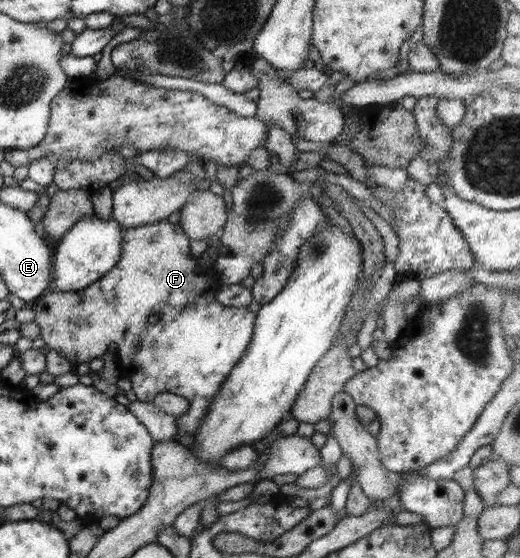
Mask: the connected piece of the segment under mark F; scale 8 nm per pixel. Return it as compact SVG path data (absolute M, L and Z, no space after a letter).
M161 220L160 222L151 225L140 225L137 227L126 228L123 232L123 244L121 244L121 257L113 269L110 269L99 281L89 284L85 289L77 289L77 291L47 291L37 301L34 301L33 311L35 311L35 323L40 327L40 337L44 339L46 345L49 345L49 350L55 349L62 354L73 365L80 363L89 363L95 357L105 355L109 343L113 343L118 349L118 357L123 365L122 375L129 377L131 381L131 389L137 396L137 400L144 402L153 402L153 398L159 393L174 393L180 395L188 401L188 409L183 415L176 417L177 427L179 427L179 436L192 434L197 432L203 416L207 414L211 400L219 393L221 384L225 382L225 378L229 372L237 365L237 362L243 357L251 338L253 337L254 322L256 313L249 311L248 307L233 308L229 306L222 306L215 298L215 289L211 289L213 281L205 279L201 275L201 271L197 270L198 256L193 256L191 253L192 239L185 234L183 228L179 223L170 223L168 220Z

